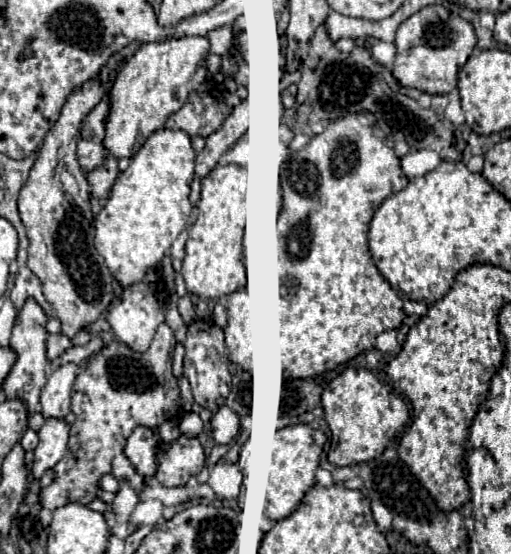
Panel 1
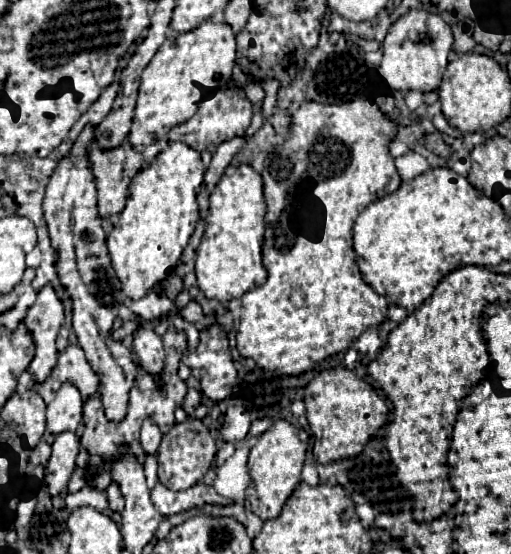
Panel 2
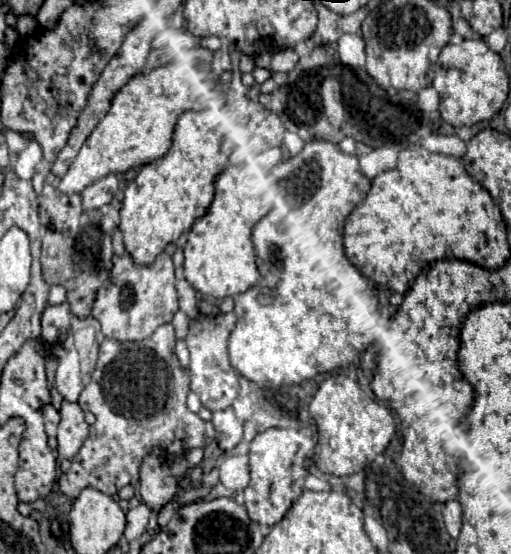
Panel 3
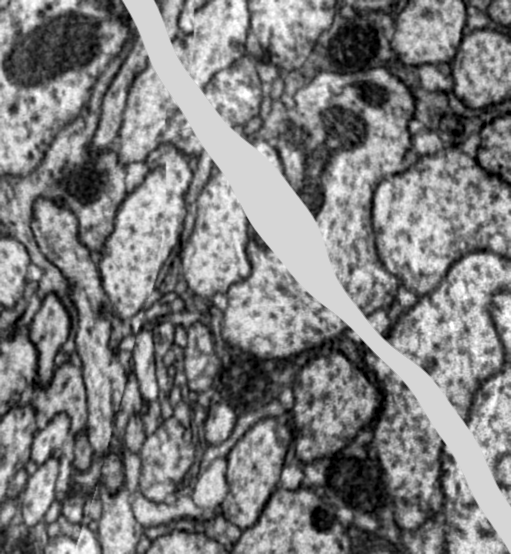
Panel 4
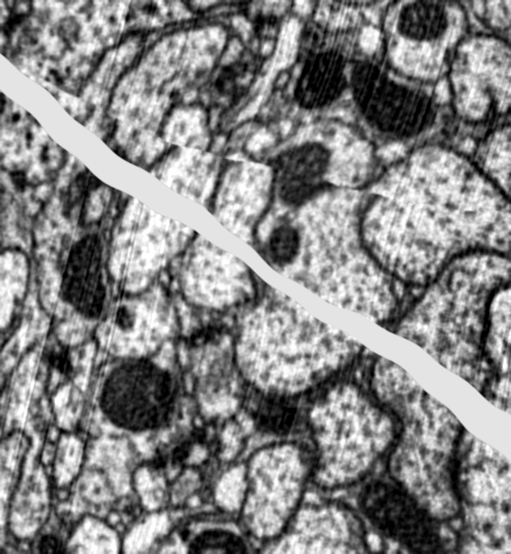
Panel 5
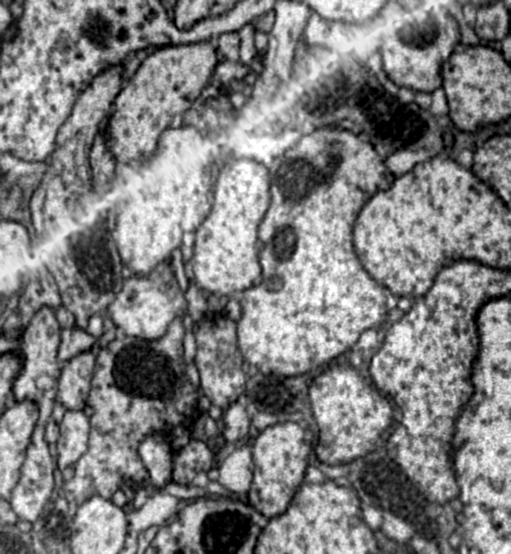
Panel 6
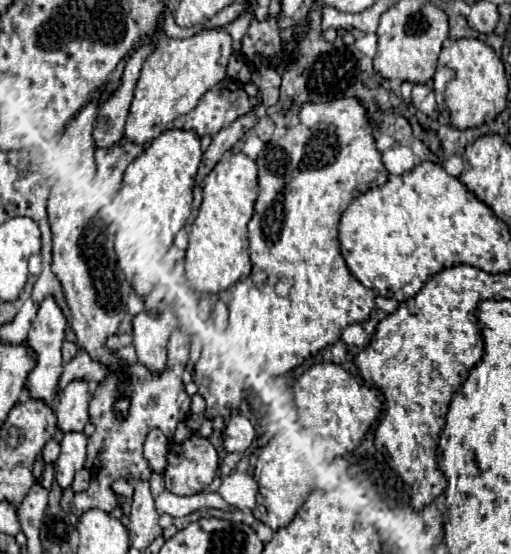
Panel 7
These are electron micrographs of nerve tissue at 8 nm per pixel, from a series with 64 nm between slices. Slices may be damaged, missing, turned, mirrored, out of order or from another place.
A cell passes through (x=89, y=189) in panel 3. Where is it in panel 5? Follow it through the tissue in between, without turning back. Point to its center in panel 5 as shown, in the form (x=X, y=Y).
(x=99, y=201)

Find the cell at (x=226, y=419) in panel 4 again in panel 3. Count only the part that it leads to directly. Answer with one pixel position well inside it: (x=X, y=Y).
(x=229, y=429)

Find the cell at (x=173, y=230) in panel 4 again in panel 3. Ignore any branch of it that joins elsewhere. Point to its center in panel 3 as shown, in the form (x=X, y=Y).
(x=171, y=194)

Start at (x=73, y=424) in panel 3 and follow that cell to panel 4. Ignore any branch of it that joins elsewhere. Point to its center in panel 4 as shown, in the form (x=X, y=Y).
(x=39, y=495)

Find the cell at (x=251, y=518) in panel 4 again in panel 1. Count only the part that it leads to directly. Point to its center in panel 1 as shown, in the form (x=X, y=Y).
(x=288, y=461)

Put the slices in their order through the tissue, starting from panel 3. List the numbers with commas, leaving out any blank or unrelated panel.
3, 5, 6, 1, 7, 2, 4

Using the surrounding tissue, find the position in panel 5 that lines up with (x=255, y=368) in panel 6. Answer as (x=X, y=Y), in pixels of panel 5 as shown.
(x=254, y=386)

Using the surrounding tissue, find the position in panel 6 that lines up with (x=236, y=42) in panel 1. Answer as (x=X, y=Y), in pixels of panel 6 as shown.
(x=247, y=45)

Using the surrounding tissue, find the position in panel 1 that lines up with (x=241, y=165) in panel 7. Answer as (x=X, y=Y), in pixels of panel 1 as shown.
(x=235, y=177)

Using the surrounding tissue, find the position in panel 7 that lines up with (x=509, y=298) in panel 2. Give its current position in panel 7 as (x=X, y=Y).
(x=505, y=295)

